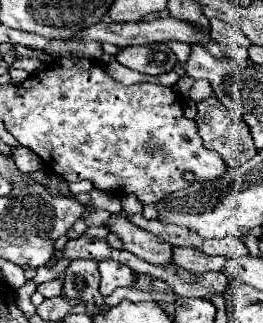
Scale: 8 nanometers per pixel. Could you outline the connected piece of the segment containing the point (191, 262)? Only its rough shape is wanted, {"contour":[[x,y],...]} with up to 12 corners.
{"contour":[[172,248],[172,260],[194,274],[224,270],[224,256]]}

